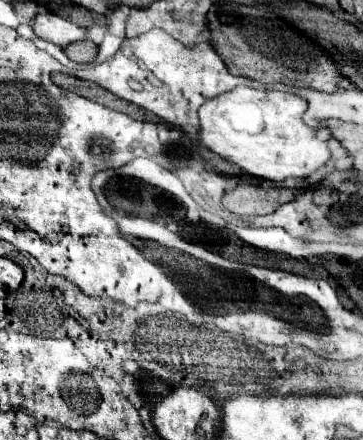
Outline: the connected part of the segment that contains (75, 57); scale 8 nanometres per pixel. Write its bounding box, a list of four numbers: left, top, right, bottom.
[65,41,97,63]

